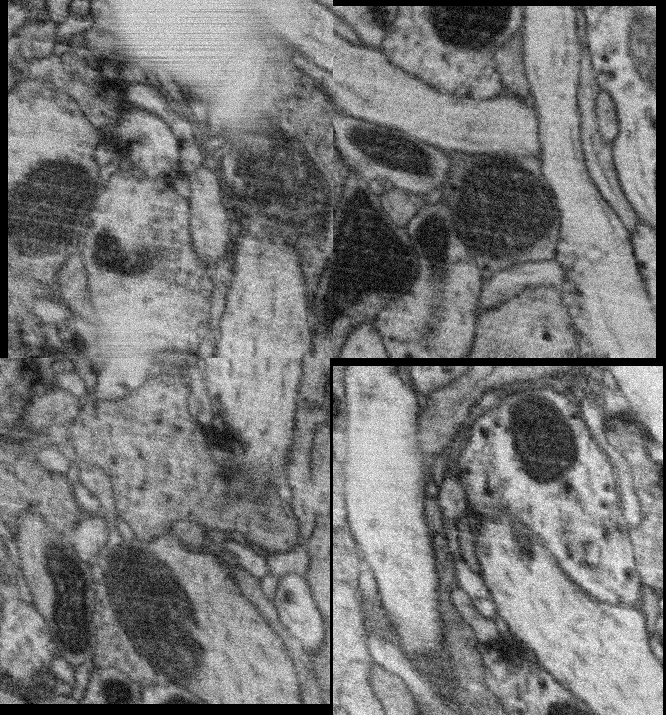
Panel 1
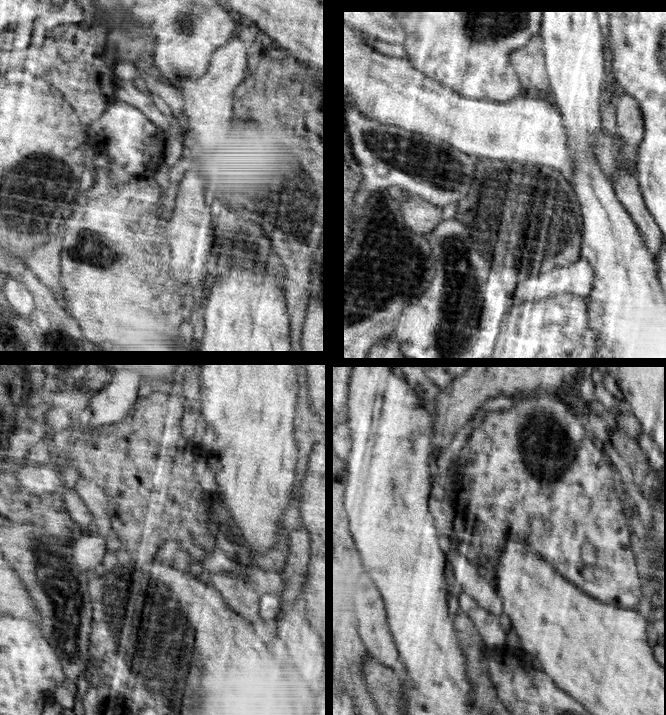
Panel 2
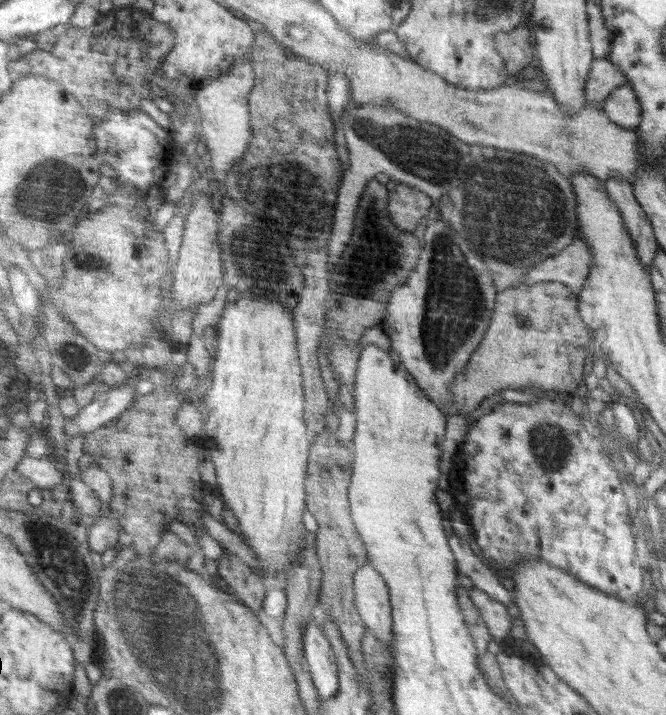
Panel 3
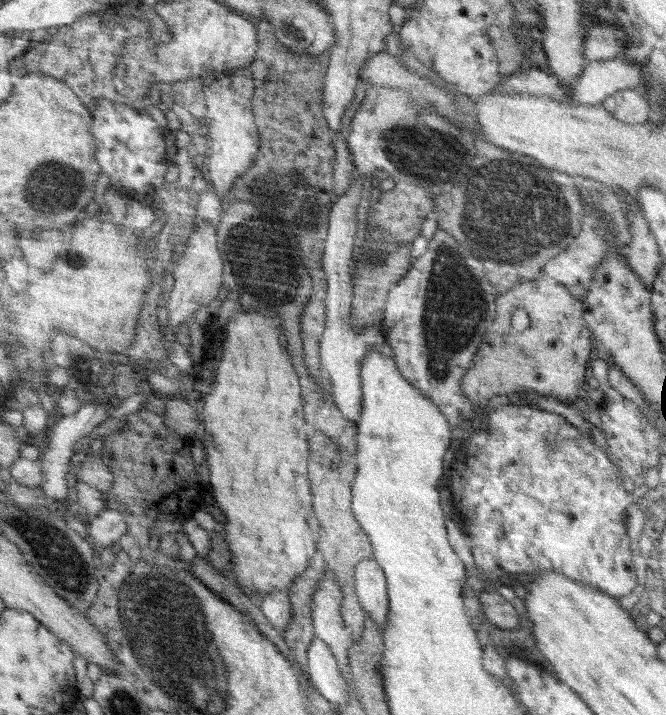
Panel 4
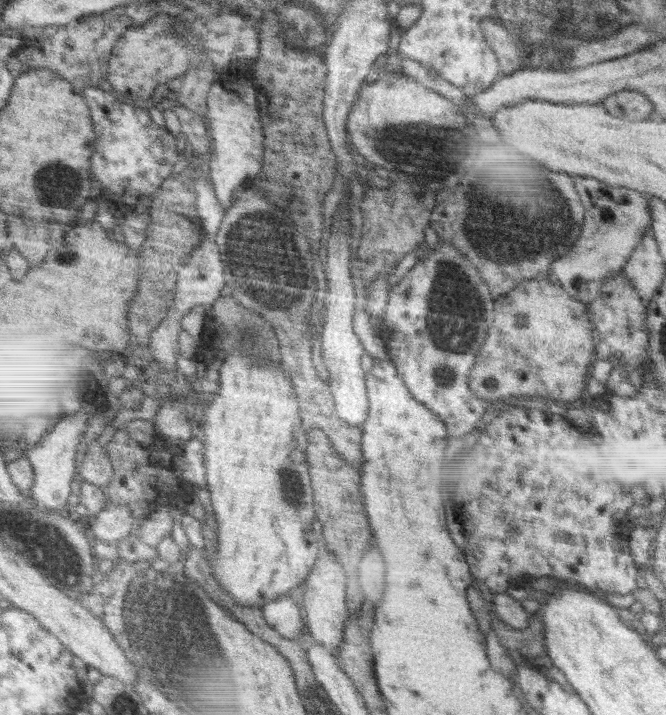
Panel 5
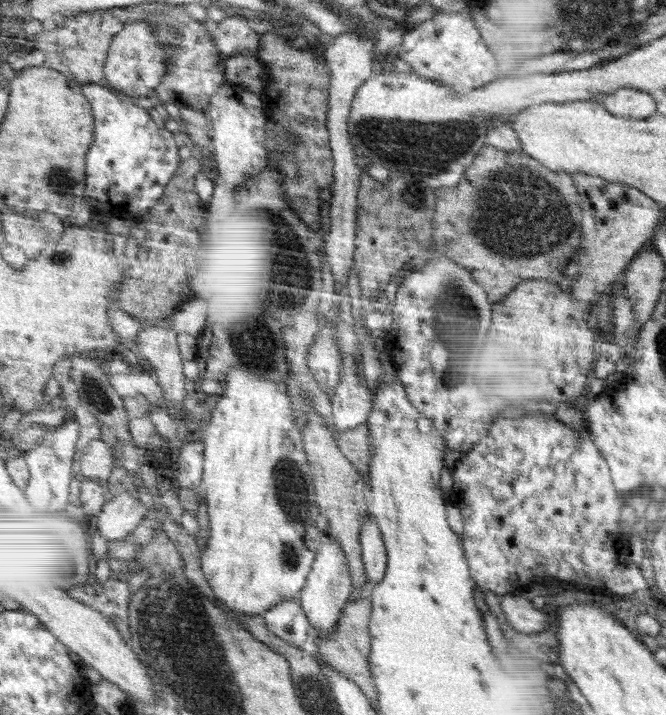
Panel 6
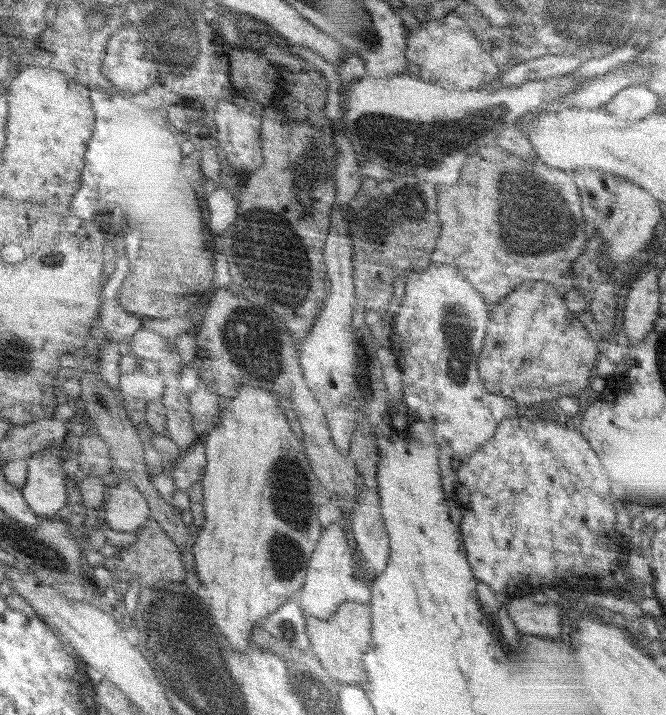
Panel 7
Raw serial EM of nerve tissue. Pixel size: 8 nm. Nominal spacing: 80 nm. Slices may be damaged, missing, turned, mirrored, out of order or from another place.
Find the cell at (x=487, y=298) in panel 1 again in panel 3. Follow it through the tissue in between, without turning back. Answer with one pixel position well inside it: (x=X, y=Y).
(x=573, y=266)

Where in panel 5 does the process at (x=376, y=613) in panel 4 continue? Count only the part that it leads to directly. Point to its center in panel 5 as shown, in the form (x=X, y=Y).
(x=372, y=576)

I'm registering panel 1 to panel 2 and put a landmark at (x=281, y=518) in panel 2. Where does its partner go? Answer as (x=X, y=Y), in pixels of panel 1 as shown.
(x=285, y=499)

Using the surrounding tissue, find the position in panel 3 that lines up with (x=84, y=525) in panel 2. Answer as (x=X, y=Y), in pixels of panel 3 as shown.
(x=92, y=518)

